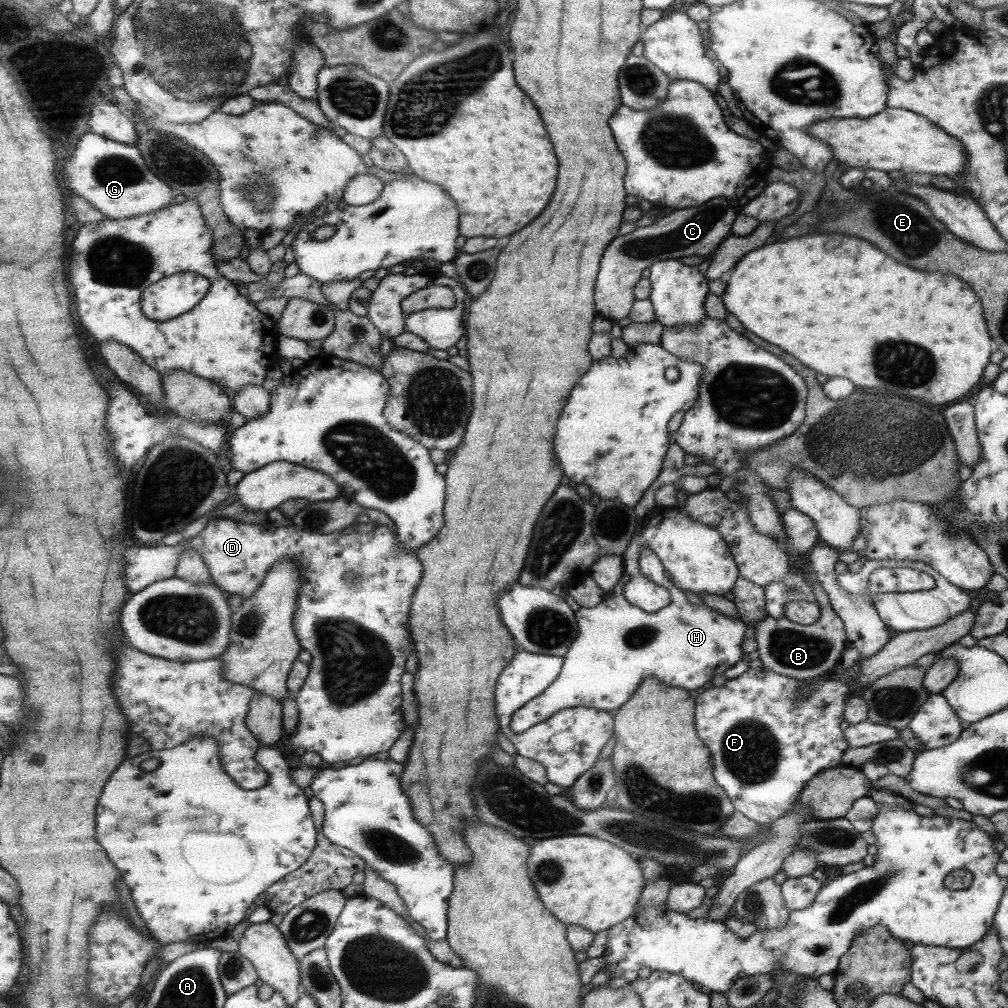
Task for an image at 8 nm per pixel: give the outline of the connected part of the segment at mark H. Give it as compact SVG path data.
M646 548L642 552L640 564L644 575L648 575L652 581L671 589L672 605L652 613L631 604L627 600L626 588L632 578L627 572L617 588L609 593L602 604L594 607L580 607L577 611L578 621L580 621L580 636L565 656L563 672L546 693L535 698L534 701L530 701L518 713L515 713L512 730L522 734L540 722L546 721L558 711L578 706L596 707L615 713L632 700L646 678L658 678L666 686L680 686L680 688L689 691L698 690L698 688L707 687L712 678L724 674L728 668L734 666L736 662L740 662L744 656L742 640L749 631L747 625L740 618L728 617L712 607L692 604L688 600L685 590L673 582L667 566L654 550Z

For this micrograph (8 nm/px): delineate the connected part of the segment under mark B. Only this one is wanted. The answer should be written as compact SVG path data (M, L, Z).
M822 602L822 616L820 614L814 624L801 625L785 616L766 616L762 622L754 626L752 634L764 668L799 680L811 679L830 670L838 663L840 653L848 645L842 619L830 608L828 602Z

